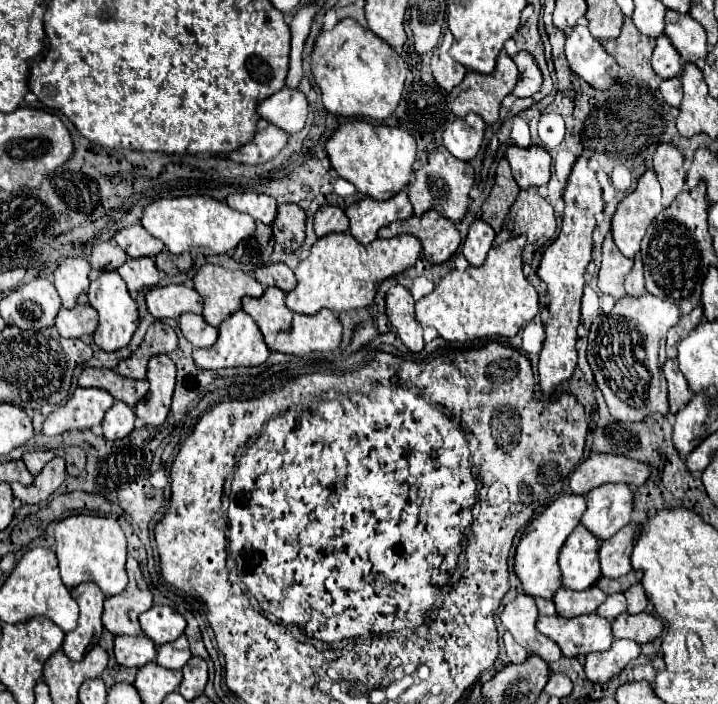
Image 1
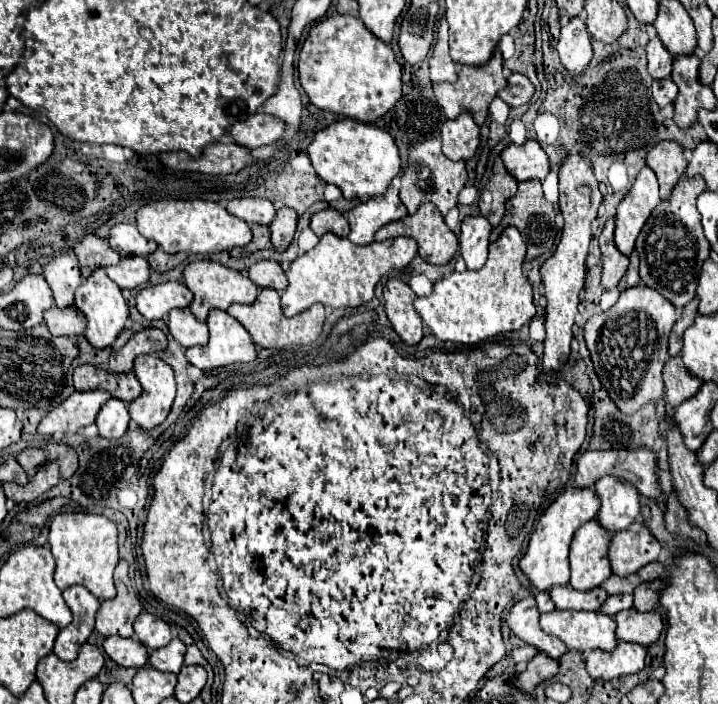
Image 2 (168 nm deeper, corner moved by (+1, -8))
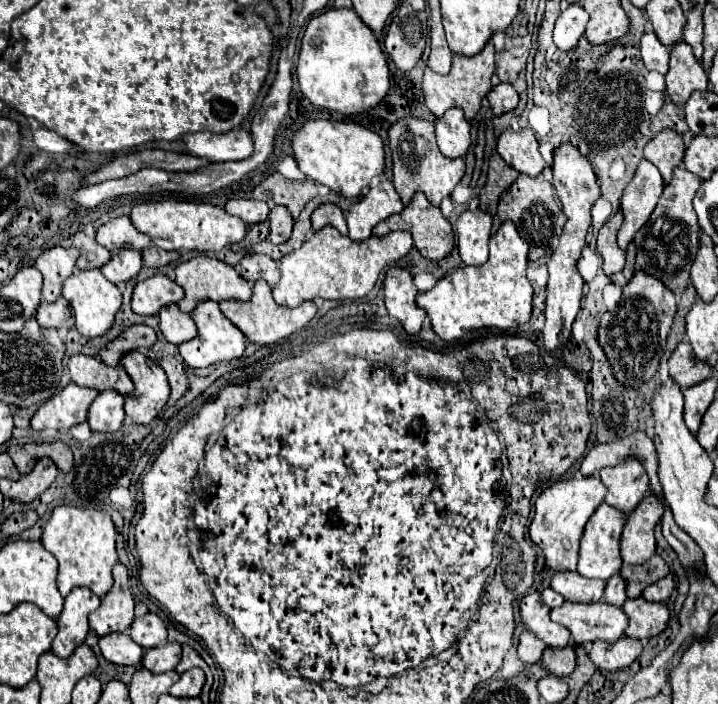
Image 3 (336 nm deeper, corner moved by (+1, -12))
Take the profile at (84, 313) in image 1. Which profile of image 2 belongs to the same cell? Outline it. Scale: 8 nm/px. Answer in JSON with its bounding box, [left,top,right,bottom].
[45,308,85,336]

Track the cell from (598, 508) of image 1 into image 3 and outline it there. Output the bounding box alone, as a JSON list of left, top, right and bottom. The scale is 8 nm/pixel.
[599,460,649,516]

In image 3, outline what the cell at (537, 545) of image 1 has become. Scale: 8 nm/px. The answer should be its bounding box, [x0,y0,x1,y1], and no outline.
[529,476,605,572]

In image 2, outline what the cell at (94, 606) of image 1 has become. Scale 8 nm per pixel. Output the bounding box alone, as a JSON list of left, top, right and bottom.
[53,586,99,662]

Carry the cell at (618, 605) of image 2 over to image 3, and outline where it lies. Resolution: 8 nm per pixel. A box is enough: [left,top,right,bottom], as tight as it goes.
[603,576,627,606]

